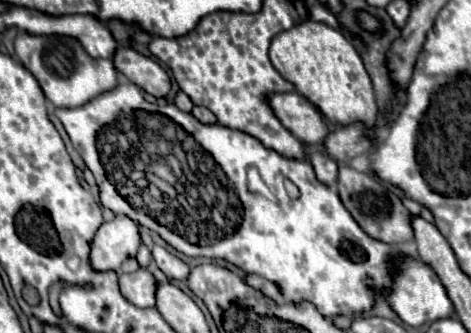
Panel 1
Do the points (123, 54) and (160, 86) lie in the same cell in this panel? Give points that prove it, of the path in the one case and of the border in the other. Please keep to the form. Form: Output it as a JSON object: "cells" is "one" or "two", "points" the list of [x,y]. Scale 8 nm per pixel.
{"cells":"one","points":[[125,67]]}

